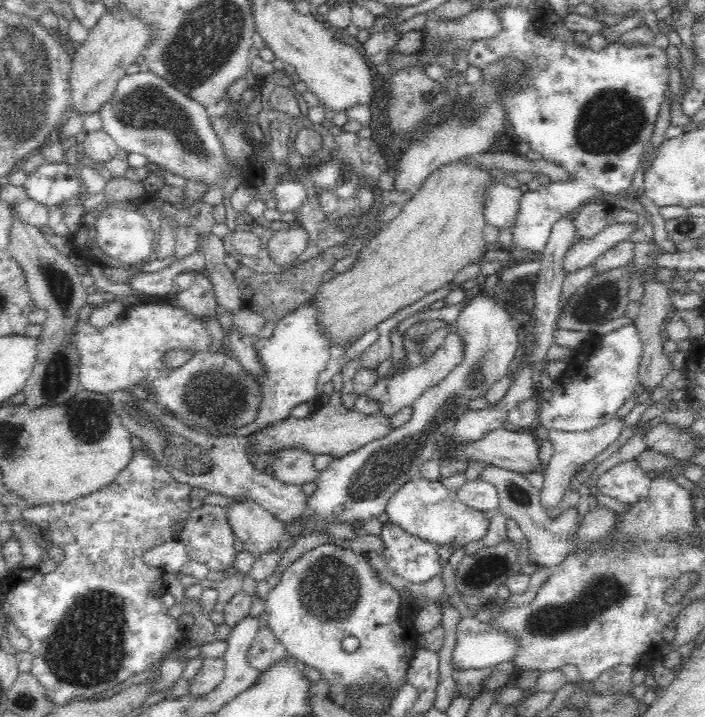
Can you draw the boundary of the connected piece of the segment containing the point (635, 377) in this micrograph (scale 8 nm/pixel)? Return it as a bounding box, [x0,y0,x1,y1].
[536,324,641,432]

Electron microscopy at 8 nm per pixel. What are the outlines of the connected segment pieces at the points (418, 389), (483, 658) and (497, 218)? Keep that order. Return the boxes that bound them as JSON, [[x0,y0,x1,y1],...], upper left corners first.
[[379,332,465,416],[452,620,518,669],[484,182,523,230]]

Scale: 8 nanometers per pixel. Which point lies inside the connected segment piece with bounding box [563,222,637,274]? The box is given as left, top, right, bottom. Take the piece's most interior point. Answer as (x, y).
(584, 252)

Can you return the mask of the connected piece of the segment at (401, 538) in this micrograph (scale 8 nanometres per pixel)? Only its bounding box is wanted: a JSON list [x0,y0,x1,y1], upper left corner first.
[379,522,441,584]

